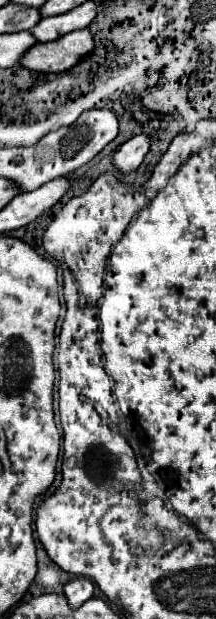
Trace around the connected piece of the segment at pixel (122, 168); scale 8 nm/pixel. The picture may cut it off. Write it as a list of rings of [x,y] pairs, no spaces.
[[[133,136],[131,140],[127,140],[113,156],[113,164],[117,166],[119,172],[131,172],[135,168],[139,168],[139,164],[143,162],[145,154],[151,148],[151,140],[149,136]]]

